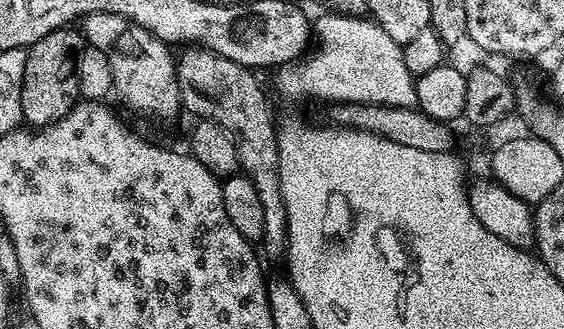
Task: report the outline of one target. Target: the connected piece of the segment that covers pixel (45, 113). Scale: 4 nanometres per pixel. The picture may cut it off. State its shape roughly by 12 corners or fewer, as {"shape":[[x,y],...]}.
{"shape":[[57,28],[25,53],[21,119],[59,122],[79,102],[87,41]]}

